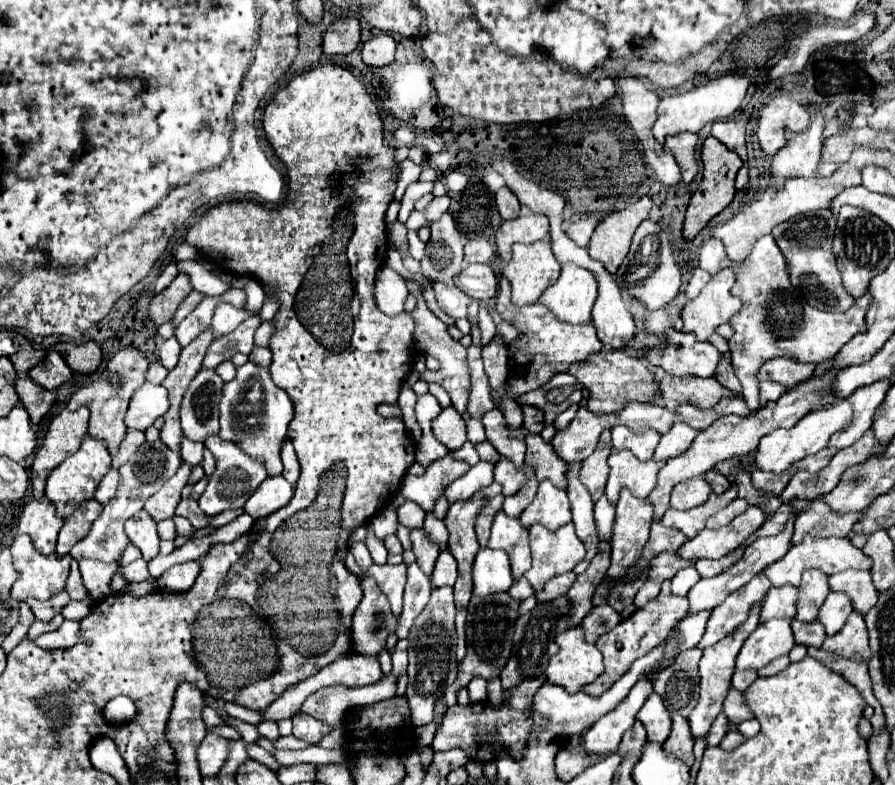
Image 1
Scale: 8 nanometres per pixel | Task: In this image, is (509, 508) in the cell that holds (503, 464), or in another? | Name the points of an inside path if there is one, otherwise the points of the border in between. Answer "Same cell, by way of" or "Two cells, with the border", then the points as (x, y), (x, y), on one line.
Two cells, with the border (504, 496), (515, 495), (527, 483), (527, 480), (531, 476), (535, 476)

